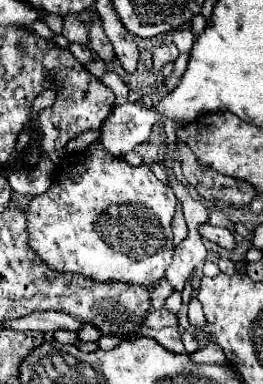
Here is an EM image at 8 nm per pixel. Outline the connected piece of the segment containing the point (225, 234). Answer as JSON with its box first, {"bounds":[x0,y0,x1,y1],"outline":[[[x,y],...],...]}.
{"bounds":[198,223,236,251],"outline":[[[204,223],[204,225],[198,227],[198,231],[200,231],[200,235],[202,235],[204,239],[214,241],[216,245],[220,245],[220,247],[226,249],[226,251],[234,251],[234,247],[236,247],[234,235],[232,235],[226,227],[212,227],[212,225]]]}

